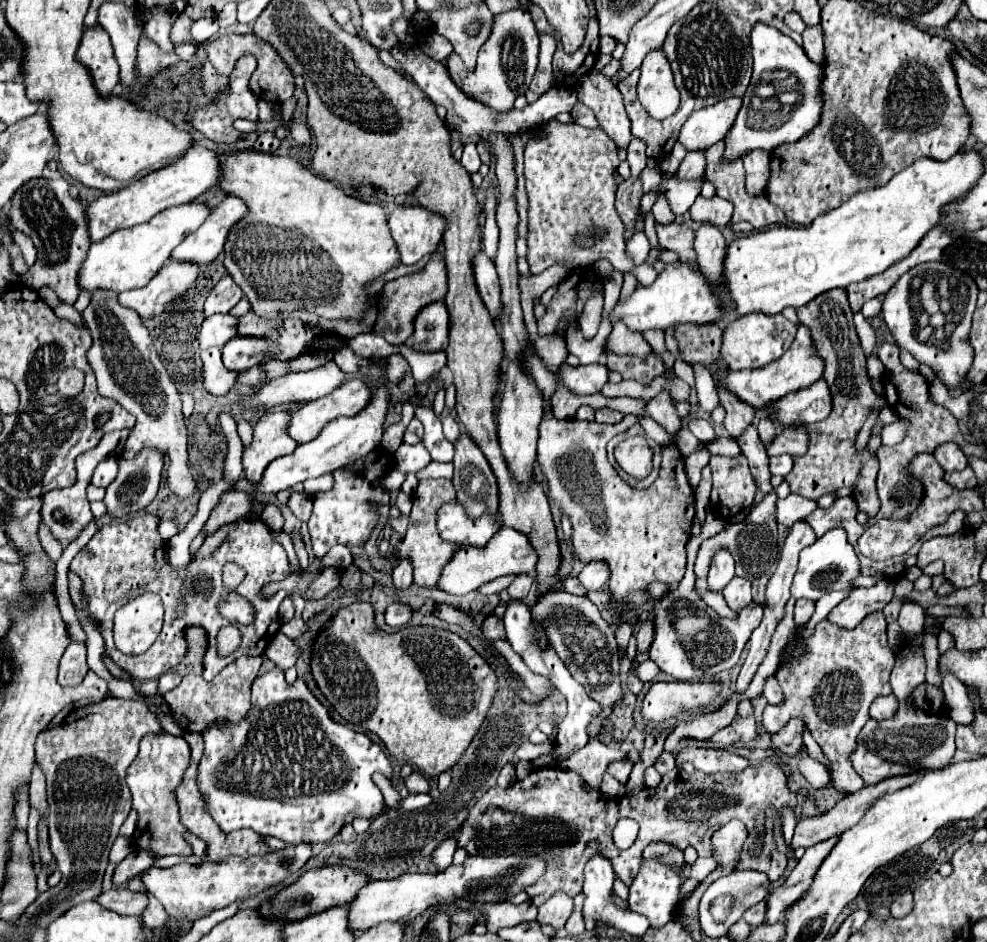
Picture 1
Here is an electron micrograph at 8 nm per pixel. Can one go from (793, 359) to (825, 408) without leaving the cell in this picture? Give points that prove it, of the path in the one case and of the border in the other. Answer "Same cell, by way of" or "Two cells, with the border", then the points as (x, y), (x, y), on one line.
Two cells, with the border (773, 401), (777, 400), (777, 397), (785, 396), (785, 393), (808, 388), (809, 385), (814, 384), (816, 380), (823, 377)

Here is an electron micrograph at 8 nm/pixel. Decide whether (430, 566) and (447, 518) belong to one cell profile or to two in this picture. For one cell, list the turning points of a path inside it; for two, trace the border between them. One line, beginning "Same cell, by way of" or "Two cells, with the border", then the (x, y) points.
Two cells, with the border (457, 501), (455, 503), (445, 503), (444, 507), (440, 508), (437, 525), (440, 536), (443, 536), (444, 540), (458, 543), (462, 546)

